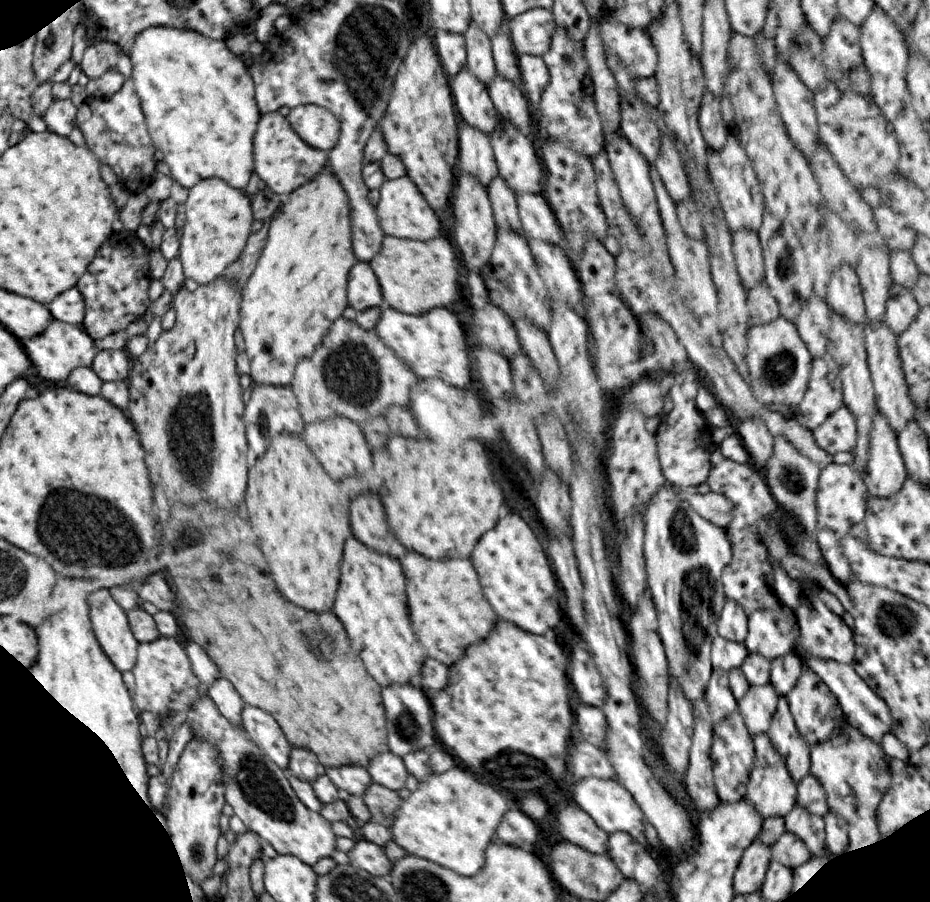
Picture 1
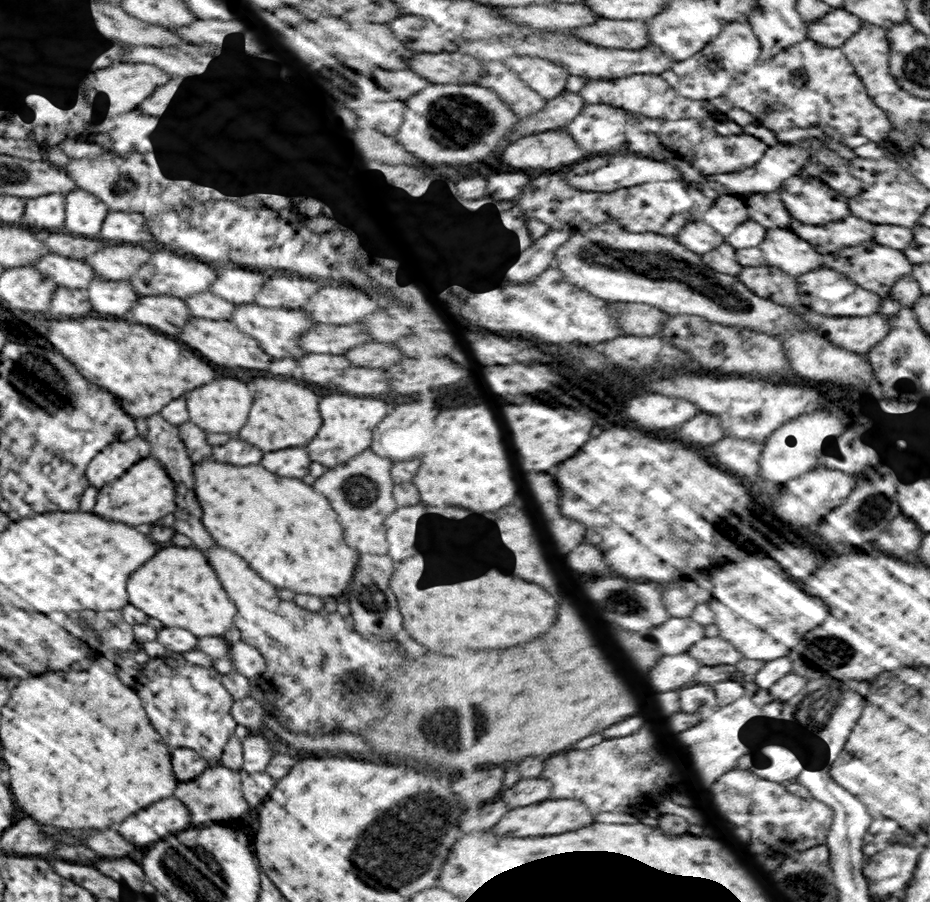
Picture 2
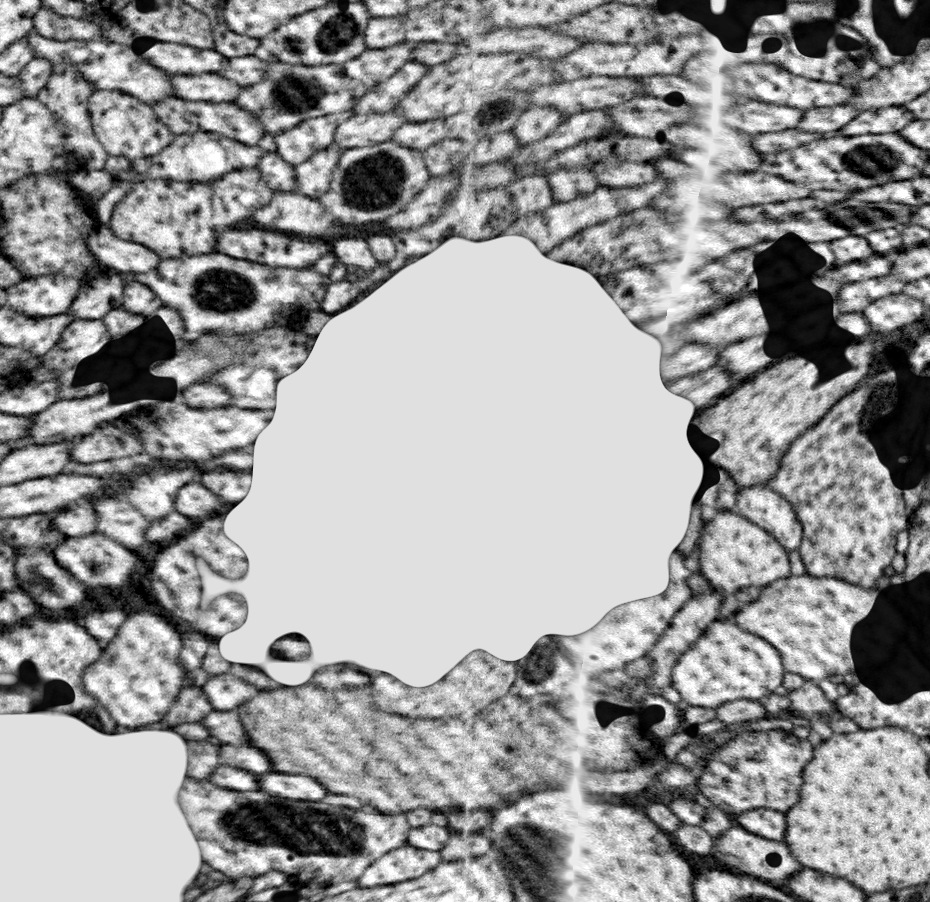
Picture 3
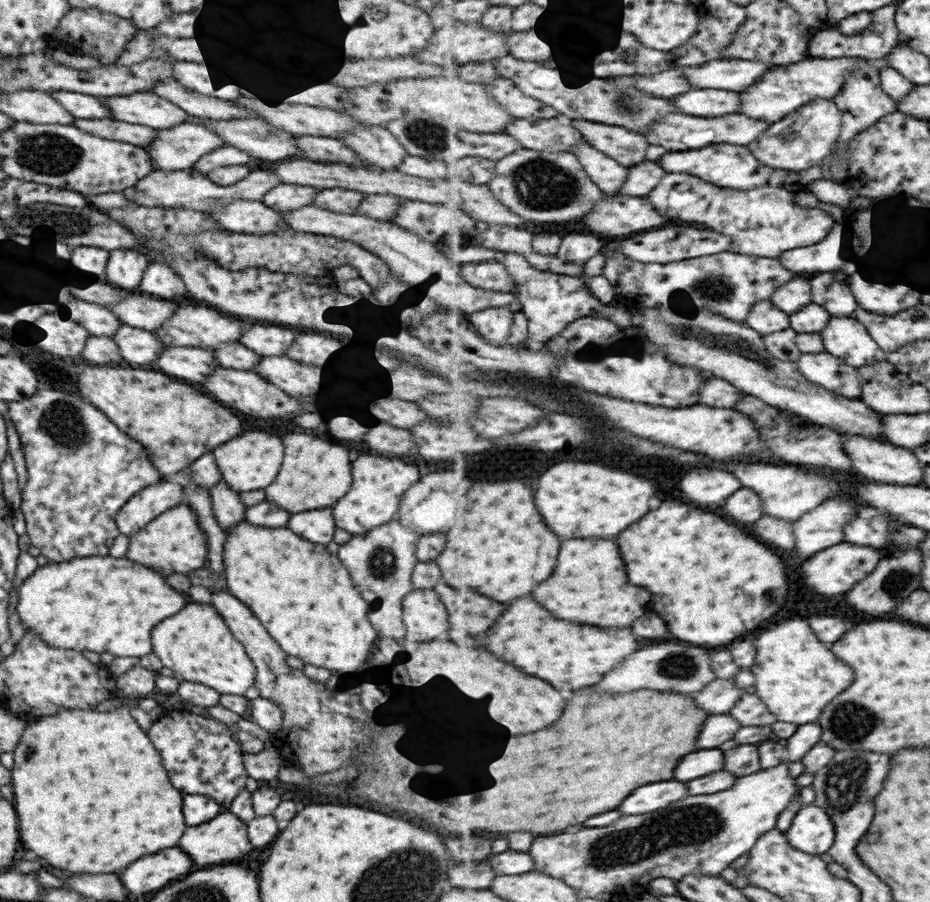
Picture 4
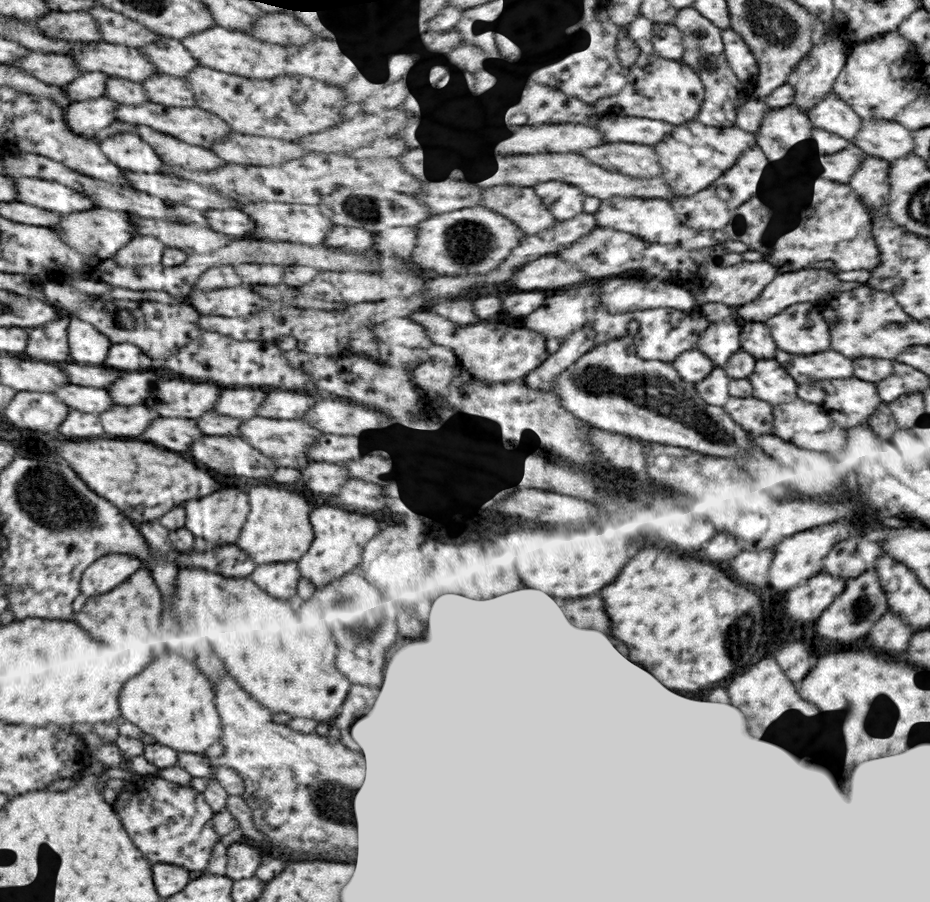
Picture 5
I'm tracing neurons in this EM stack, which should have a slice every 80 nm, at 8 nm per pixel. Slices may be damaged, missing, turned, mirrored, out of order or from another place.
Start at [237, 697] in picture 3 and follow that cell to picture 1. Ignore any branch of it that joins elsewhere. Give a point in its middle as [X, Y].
[387, 771]

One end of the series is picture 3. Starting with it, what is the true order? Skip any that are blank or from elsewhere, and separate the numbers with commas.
3, 4, 2, 5, 1

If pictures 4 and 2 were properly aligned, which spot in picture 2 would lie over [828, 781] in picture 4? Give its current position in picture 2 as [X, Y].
[795, 713]

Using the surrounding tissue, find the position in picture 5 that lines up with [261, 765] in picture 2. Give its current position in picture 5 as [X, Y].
[243, 873]

